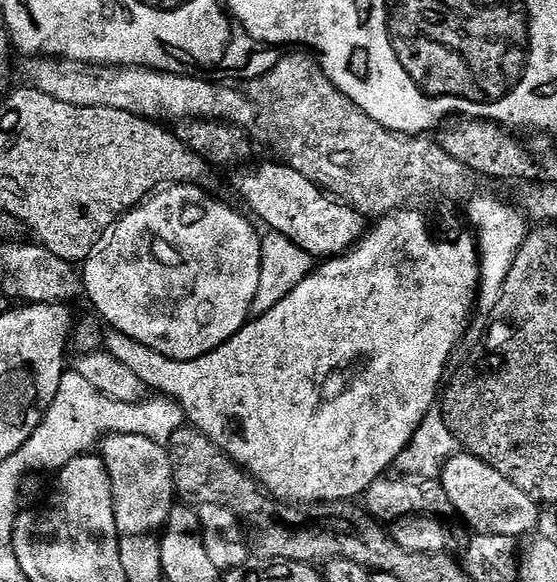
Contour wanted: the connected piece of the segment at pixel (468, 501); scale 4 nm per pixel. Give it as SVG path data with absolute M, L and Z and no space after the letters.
M457 452L455 457L446 462L438 477L453 510L457 514L460 512L473 525L476 533L493 533L517 539L531 534L531 529L540 517L539 511L541 512L537 502L532 501L530 495L518 491L518 487L514 487L510 479L494 471L494 467L490 467L480 457L468 453Z

